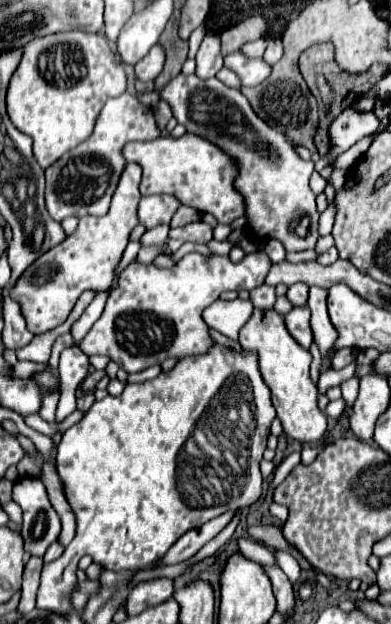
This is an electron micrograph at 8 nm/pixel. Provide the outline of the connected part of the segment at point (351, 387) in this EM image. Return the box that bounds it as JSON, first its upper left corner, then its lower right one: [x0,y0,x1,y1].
[341,378,359,406]

